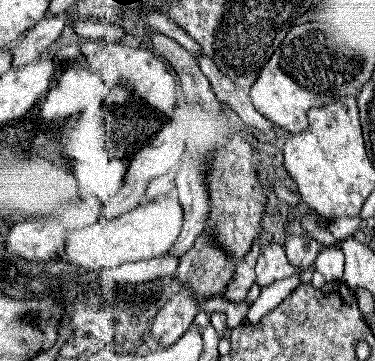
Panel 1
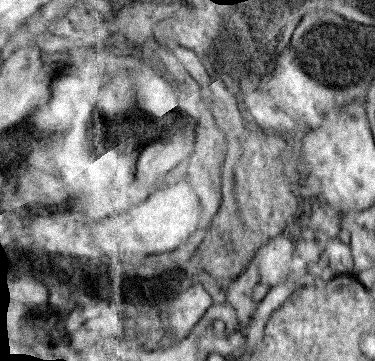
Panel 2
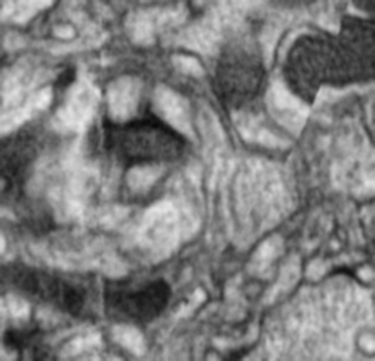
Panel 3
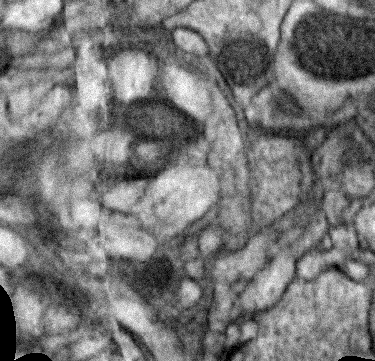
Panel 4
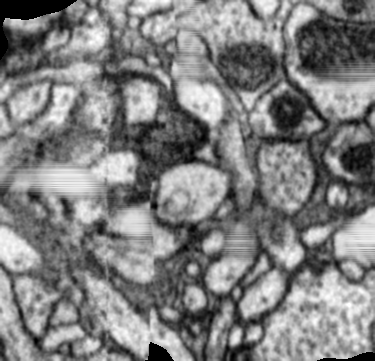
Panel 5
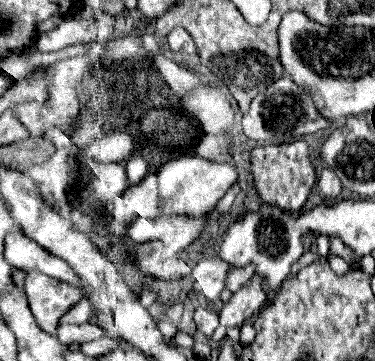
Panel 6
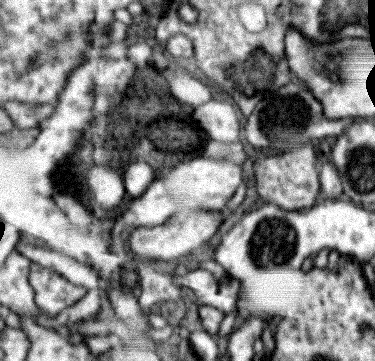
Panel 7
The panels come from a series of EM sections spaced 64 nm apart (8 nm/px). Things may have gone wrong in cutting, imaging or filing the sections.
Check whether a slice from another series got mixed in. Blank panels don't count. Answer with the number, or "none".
none

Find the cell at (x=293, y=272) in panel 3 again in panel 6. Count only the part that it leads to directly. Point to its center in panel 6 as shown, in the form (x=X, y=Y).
(x=250, y=297)

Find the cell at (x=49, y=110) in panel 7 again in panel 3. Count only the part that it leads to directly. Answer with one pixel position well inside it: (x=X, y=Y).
(x=27, y=75)

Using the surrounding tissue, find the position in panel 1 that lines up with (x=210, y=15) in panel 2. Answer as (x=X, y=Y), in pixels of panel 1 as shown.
(x=220, y=9)

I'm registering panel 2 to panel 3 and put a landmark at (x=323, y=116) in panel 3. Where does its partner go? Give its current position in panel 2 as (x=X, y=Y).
(x=327, y=120)

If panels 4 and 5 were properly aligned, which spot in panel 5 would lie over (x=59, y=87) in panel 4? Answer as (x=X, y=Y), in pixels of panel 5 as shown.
(x=57, y=84)

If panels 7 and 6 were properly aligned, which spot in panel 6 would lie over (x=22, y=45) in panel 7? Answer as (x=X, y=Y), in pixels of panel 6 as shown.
(x=23, y=38)

